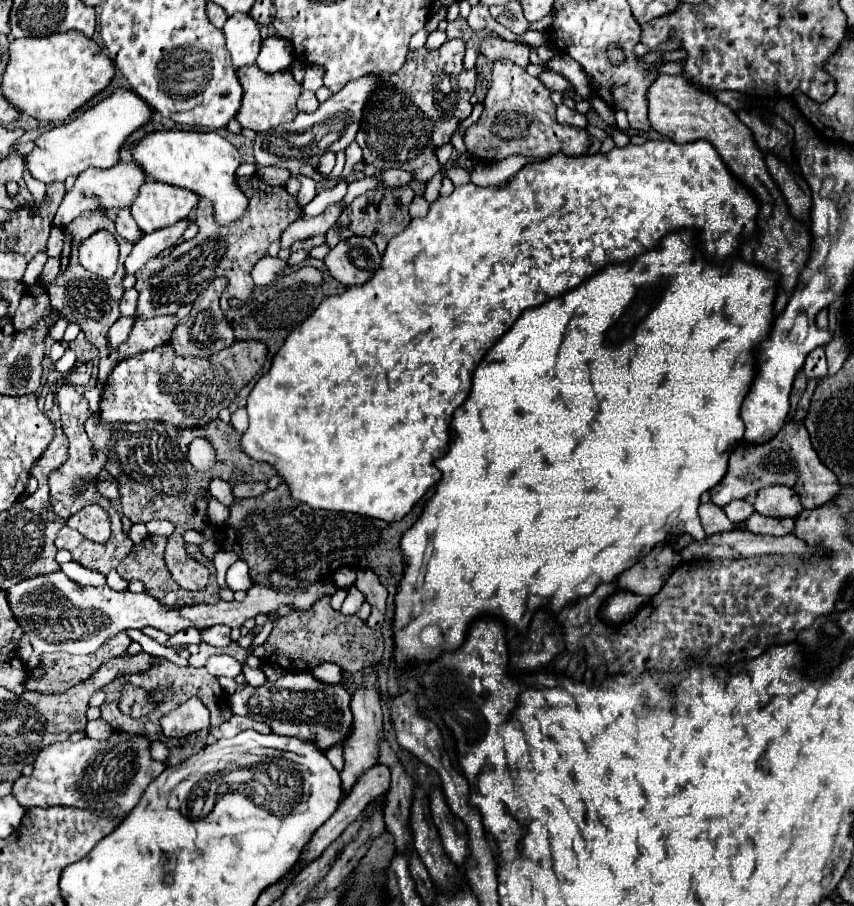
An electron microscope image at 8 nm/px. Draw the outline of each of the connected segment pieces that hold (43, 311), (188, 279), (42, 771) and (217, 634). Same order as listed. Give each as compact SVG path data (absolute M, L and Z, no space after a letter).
M40 285L24 289L24 297L14 315L14 329L26 331L38 323L38 319L50 319L50 329L56 325L56 309L52 309L46 291Z
M256 175L240 177L238 183L250 199L250 207L240 221L230 225L218 225L212 217L210 201L200 199L194 217L194 223L198 225L198 235L188 241L182 241L178 245L178 255L170 253L166 257L154 257L144 265L144 269L140 269L134 285L134 289L140 293L136 319L176 315L176 311L190 301L190 291L204 291L208 283L220 275L220 271L236 287L226 289L226 297L234 295L238 301L250 299L250 295L254 293L254 283L250 275L252 267L268 253L270 243L278 241L282 231L302 215L302 209L296 197L286 191L286 187L272 187L260 181Z
M114 731L108 741L84 737L78 743L62 741L42 749L34 761L34 773L30 777L16 779L12 785L12 795L24 809L68 805L124 817L136 807L144 795L144 789L164 769L164 763L150 757L148 741L144 737Z
M214 625L214 627L202 629L200 635L202 635L204 643L214 645L214 647L226 647L232 643L230 641L230 627L226 627L226 625Z

